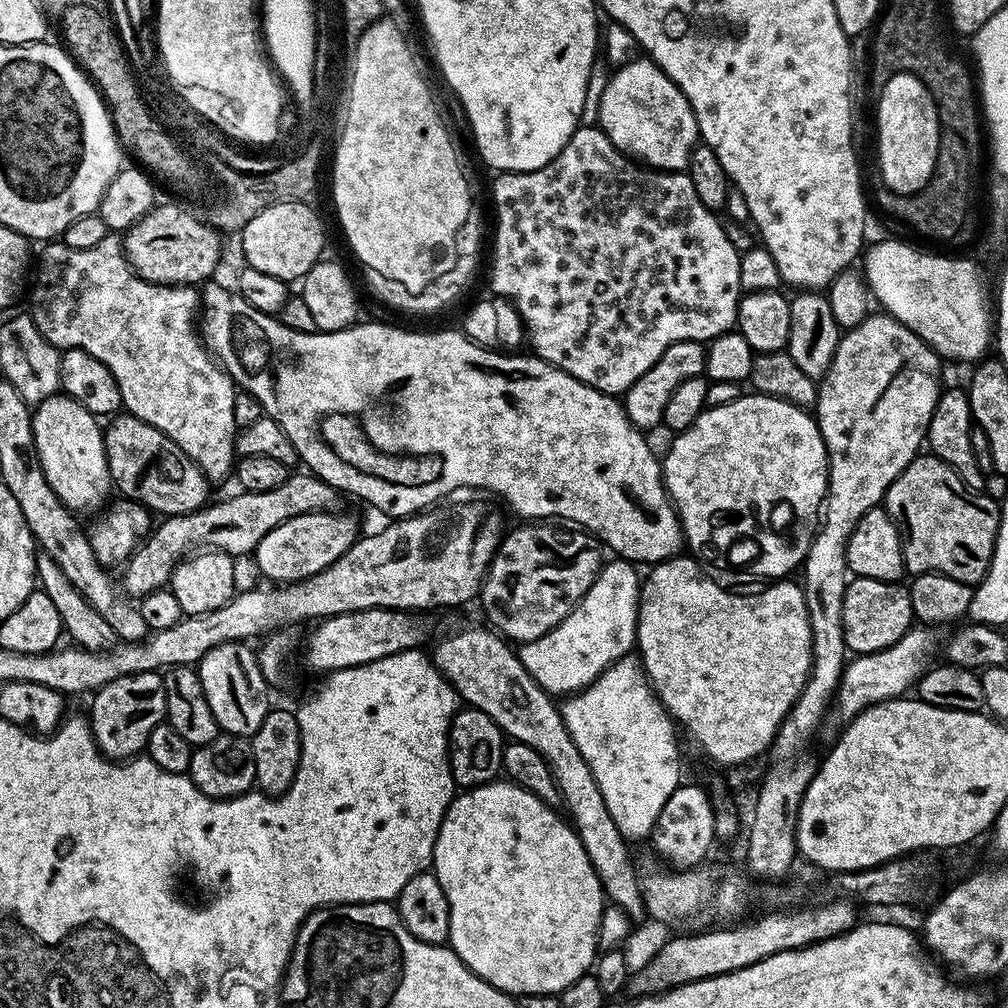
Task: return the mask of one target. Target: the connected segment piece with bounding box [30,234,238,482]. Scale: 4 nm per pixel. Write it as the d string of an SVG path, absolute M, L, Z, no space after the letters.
M110 234L106 238L102 238L102 242L98 242L98 246L90 246L90 250L74 250L74 246L66 246L62 242L48 242L41 248L44 249L40 252L40 261L37 264L35 261L34 264L34 270L36 266L36 281L33 284L31 281L30 284L30 290L32 286L30 315L41 334L56 348L61 350L69 348L86 350L86 354L98 358L98 362L102 362L102 366L106 366L106 370L110 370L110 374L114 374L114 382L118 382L120 402L126 409L127 415L137 416L142 422L162 430L162 434L166 434L166 438L174 441L204 471L209 481L224 480L227 476L229 479L233 475L234 465L238 459L236 454L238 427L234 418L234 398L238 389L227 372L218 363L216 357L205 348L201 333L198 331L198 313L202 308L201 293L192 286L152 284L150 281L141 278L130 266L130 262L124 253L124 241L116 234Z

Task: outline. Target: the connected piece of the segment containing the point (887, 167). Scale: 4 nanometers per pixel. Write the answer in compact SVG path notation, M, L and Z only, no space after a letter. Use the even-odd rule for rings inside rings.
M909 72L894 74L879 91L880 101L877 102L876 108L874 104L874 116L876 112L876 140L880 143L880 176L884 179L882 184L892 192L909 196L922 190L922 186L926 186L926 182L930 182L930 178L934 174L942 135L940 111L936 109L936 103L928 87Z

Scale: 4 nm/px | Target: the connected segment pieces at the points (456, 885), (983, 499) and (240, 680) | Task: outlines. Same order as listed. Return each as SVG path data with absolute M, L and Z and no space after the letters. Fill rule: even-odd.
M497 778L490 784L479 784L477 788L470 788L453 795L452 805L442 818L442 826L438 830L438 838L434 842L434 854L430 868L436 873L438 882L442 882L442 890L446 890L446 902L450 906L450 930L447 943L475 976L481 976L490 986L494 986L499 992L508 993L513 998L534 994L561 993L564 988L570 986L593 967L598 955L596 935L598 934L598 922L602 918L602 910L606 907L604 887L600 884L598 874L578 838L575 828L571 823L566 822L563 815L560 817L556 811L557 809L553 805L542 802L534 794L521 788L519 784L513 784L504 778Z
M931 454L917 455L884 495L882 507L890 514L904 541L904 566L909 573L940 572L963 584L973 586L983 580L994 554L996 535L1000 525L1000 505L979 491L967 488L960 475L949 464Z
M244 642L223 644L207 652L203 658L200 659L198 665L204 697L210 706L210 710L214 714L214 718L218 722L221 733L230 736L243 736L245 738L252 737L258 730L258 726L262 726L262 722L270 710L270 703L268 704L269 681L264 679L257 653L253 651L253 649L251 652L248 647L249 645Z

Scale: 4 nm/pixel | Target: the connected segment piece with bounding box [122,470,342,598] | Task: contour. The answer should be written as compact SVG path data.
M304 470L289 475L288 480L282 482L282 486L274 486L274 490L240 490L237 493L237 496L232 496L221 504L209 502L196 512L161 519L123 565L123 591L129 597L143 598L154 590L168 588L172 571L183 560L201 550L225 552L233 558L241 558L247 552L248 555L255 553L258 542L262 542L270 530L282 526L282 522L311 512L331 512L339 505L336 503L342 500L341 493L335 488Z

